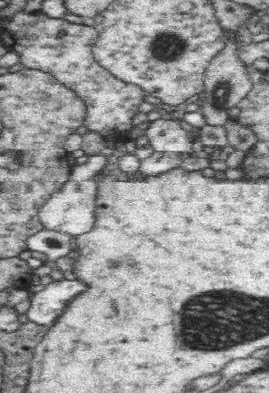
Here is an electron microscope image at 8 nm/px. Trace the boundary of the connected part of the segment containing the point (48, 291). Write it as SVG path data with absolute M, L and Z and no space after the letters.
M64 278L61 281L50 281L43 289L34 289L31 297L31 307L26 316L32 322L39 325L51 326L63 316L67 305L81 293L85 293L89 287L81 279Z

